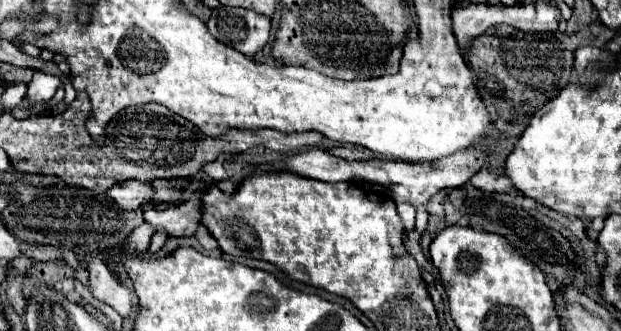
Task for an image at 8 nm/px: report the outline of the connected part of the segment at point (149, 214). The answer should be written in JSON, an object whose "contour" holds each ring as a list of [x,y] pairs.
{"contour":[[[192,195],[190,201],[170,209],[146,209],[144,221],[158,229],[166,229],[170,237],[190,237],[202,227],[202,197]]]}

